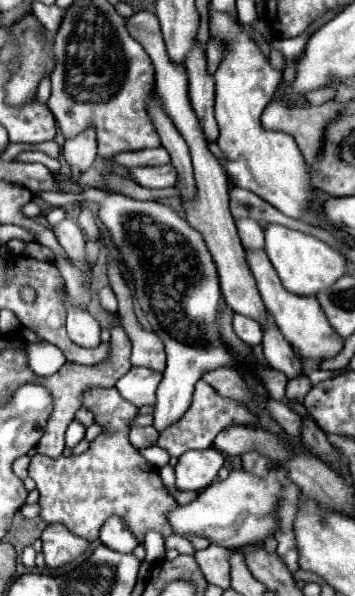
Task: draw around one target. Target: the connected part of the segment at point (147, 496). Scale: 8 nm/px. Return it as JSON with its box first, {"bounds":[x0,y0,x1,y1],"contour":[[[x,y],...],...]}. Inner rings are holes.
{"bounds":[28,388,178,542],"contour":[[[88,388],[84,392],[84,408],[92,410],[94,422],[102,426],[102,434],[90,442],[90,448],[84,454],[68,458],[36,454],[30,460],[28,476],[36,482],[40,492],[40,518],[48,524],[62,522],[70,532],[90,542],[98,538],[102,524],[112,516],[118,516],[138,542],[144,540],[148,530],[172,536],[166,516],[178,508],[178,502],[164,486],[158,470],[128,442],[128,432],[132,420],[138,416],[138,408],[124,400],[116,388]],[[100,422],[110,422],[114,426],[106,430]]]}

